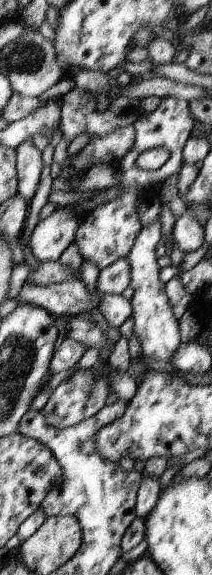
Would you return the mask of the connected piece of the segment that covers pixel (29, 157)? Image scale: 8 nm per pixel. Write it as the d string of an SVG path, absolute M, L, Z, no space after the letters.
M29 139L29 141L19 144L16 149L16 165L20 170L18 194L30 204L37 191L41 170L44 167L43 153Z

